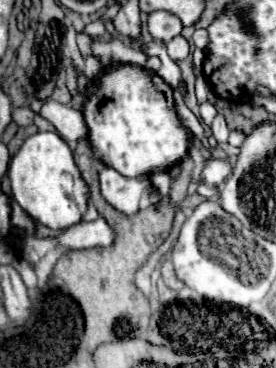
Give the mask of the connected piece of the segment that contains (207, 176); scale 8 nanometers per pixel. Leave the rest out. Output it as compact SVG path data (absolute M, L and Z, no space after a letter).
M208 160L206 168L204 168L204 182L208 186L218 186L224 182L224 178L228 176L230 172L230 164L228 162L222 162L222 160Z

